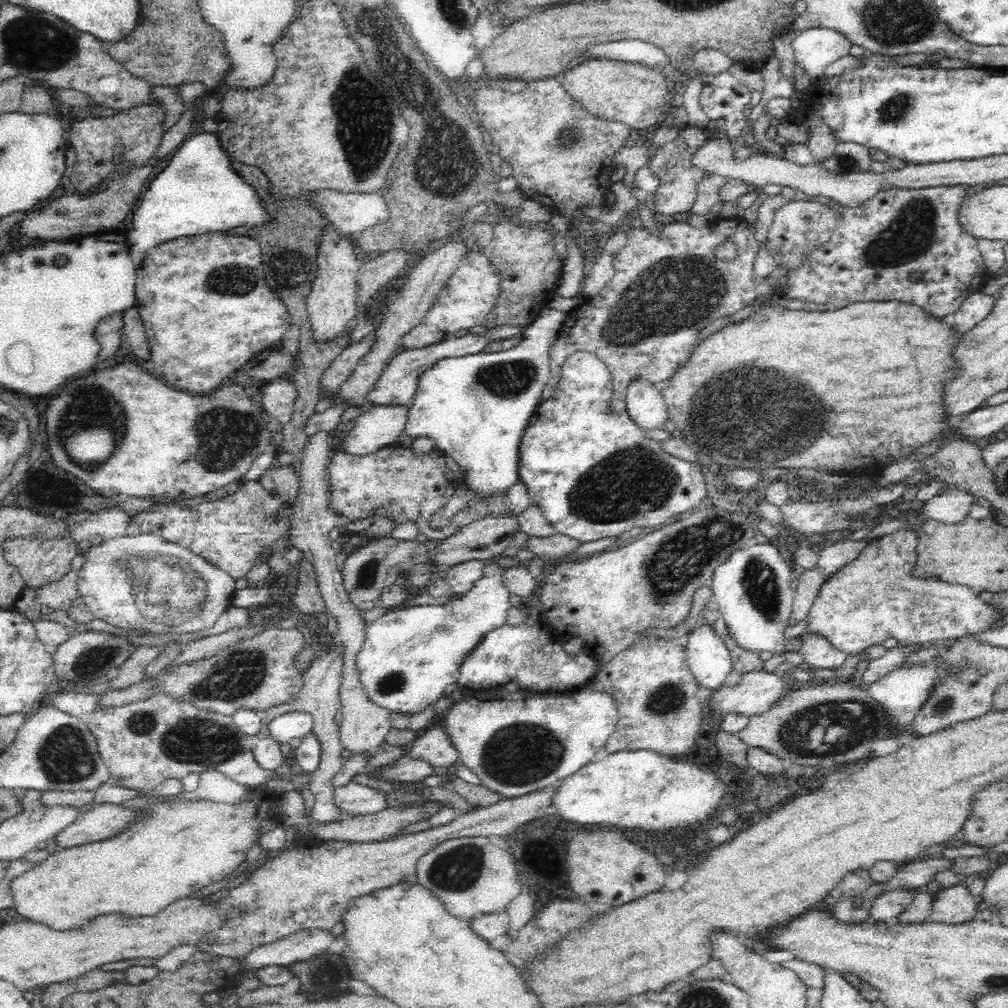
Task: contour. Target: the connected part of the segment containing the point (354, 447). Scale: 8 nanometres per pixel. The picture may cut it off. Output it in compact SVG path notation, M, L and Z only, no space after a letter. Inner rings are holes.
M373 406L356 418L354 427L342 438L338 450L334 452L350 456L366 456L378 452L378 449L395 445L397 436L404 430L408 406L382 407Z

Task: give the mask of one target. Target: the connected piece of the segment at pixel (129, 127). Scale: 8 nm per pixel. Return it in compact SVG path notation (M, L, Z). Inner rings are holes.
M142 105L127 111L119 111L113 117L87 117L74 124L68 133L69 146L76 152L73 163L71 188L76 191L88 191L94 182L100 182L102 175L110 174L114 170L127 169L147 165L151 157L156 158L160 138L163 136L162 109ZM121 142L125 146L125 153L120 163L113 163L113 148Z

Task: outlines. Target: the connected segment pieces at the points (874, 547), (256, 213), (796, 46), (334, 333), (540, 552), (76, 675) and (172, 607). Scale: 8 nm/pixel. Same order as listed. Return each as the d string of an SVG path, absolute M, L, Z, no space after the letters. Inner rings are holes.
M913 521L908 524L901 525L900 528L892 530L884 534L884 536L877 537L866 541L866 546L858 552L858 556L850 562L846 562L838 572L834 572L826 582L822 585L822 588L818 591L818 596L812 603L810 613L806 616L806 628L804 628L804 634L800 636L800 640L804 642L804 636L816 636L817 638L824 638L835 650L842 652L848 656L857 656L865 653L866 650L870 650L872 646L884 645L884 643L891 638L898 641L898 645L907 646L910 644L924 644L926 642L938 641L938 640L951 640L962 639L964 637L972 637L978 633L990 632L990 630L1000 630L998 626L1004 622L1004 616L1007 616L1006 611L1002 607L998 607L995 604L988 604L981 599L979 592L966 585L953 584L949 585L945 580L939 578L931 572L922 572L918 574L916 570L917 558L918 558L918 535L916 531L916 523Z
M196 134L182 144L168 166L158 173L144 192L140 206L134 210L132 228L126 234L133 262L140 266L144 254L158 243L182 236L206 232L225 233L232 228L264 228L274 224L272 212L266 210L258 190L234 169L216 134Z
M809 28L797 32L791 47L795 62L811 76L813 83L823 76L823 68L848 56L852 41L831 28Z
M327 226L323 241L318 247L317 278L312 283L311 291L306 296L306 308L310 321L310 335L316 343L330 343L338 338L354 324L357 315L356 276L360 261L354 254L354 244L349 237L338 239L336 233Z
M558 534L540 538L528 538L522 544L524 546L518 548L518 550L528 550L534 556L533 558L543 558L551 561L565 557L565 554L568 554L579 546L576 541Z
M86 630L74 634L67 642L60 644L56 653L52 654L55 665L55 675L64 681L95 683L105 679L109 670L125 665L138 647L123 635L108 634Z
M152 533L138 534L136 536L114 536L114 538L104 537L102 543L86 543L82 545L80 555L82 555L82 560L84 560L84 562L82 562L82 567L76 571L76 588L78 596L85 602L87 610L94 615L94 619L100 619L114 627L138 629L138 631L146 631L152 635L195 633L203 629L211 628L217 622L217 619L230 608L237 591L236 578L230 576L229 572L222 570L216 564L210 564L210 561L202 558L202 556L197 553L192 552L189 548L174 544L173 542Z

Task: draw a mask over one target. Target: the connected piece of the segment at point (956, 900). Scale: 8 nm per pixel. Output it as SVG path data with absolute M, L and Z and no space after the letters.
M966 883L941 889L932 898L932 911L927 922L958 926L978 919L978 899L970 895Z

